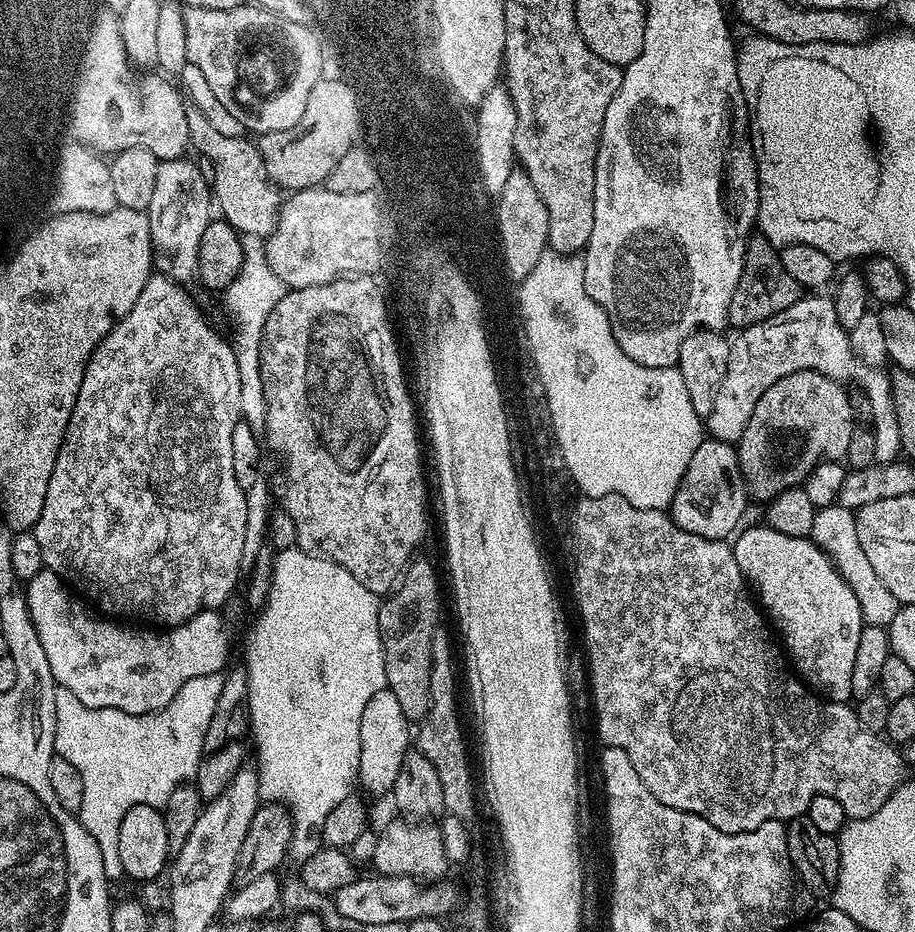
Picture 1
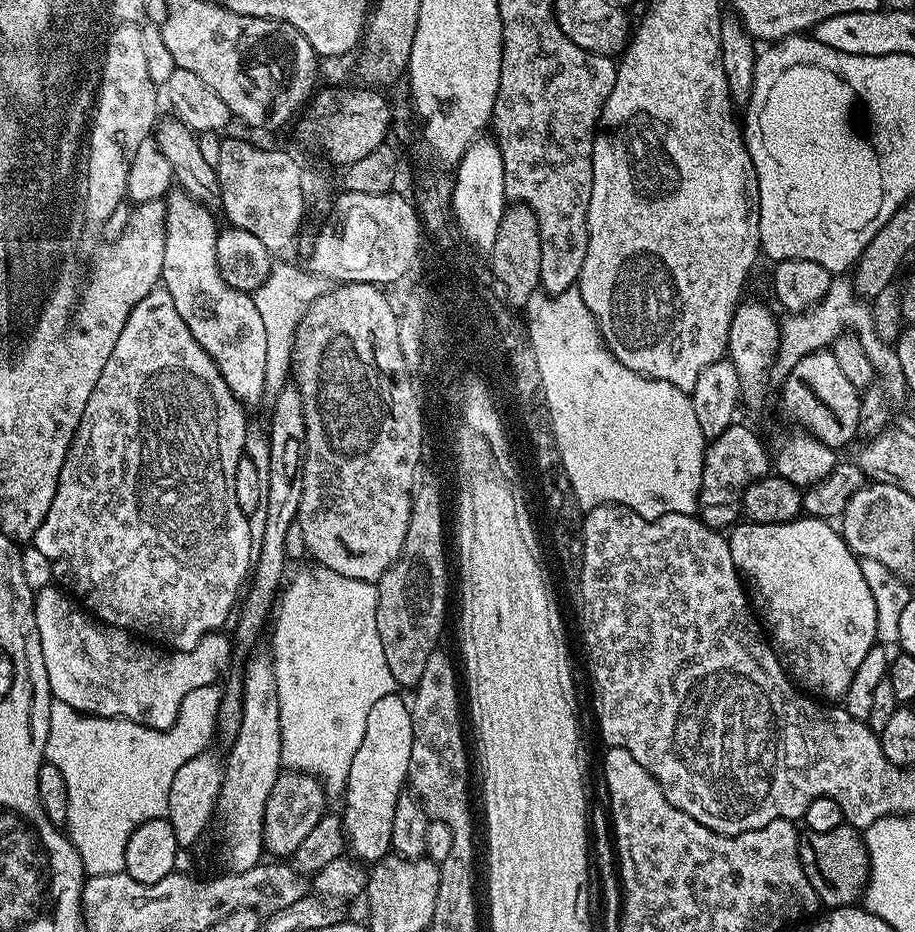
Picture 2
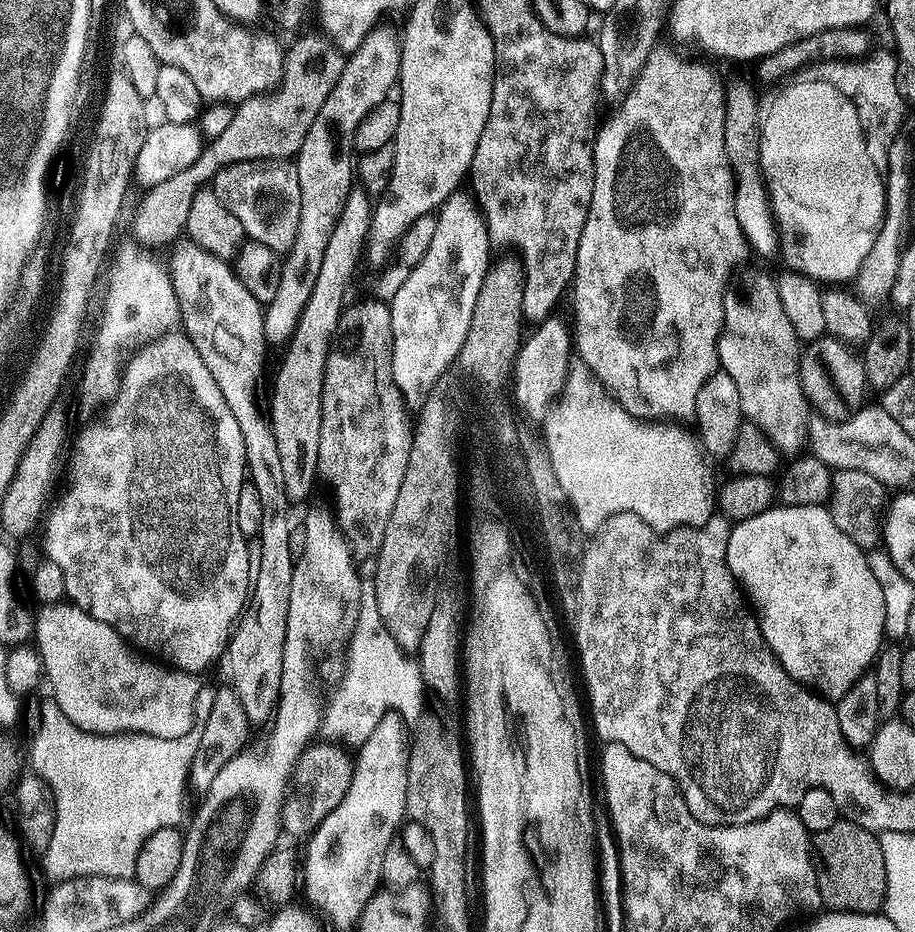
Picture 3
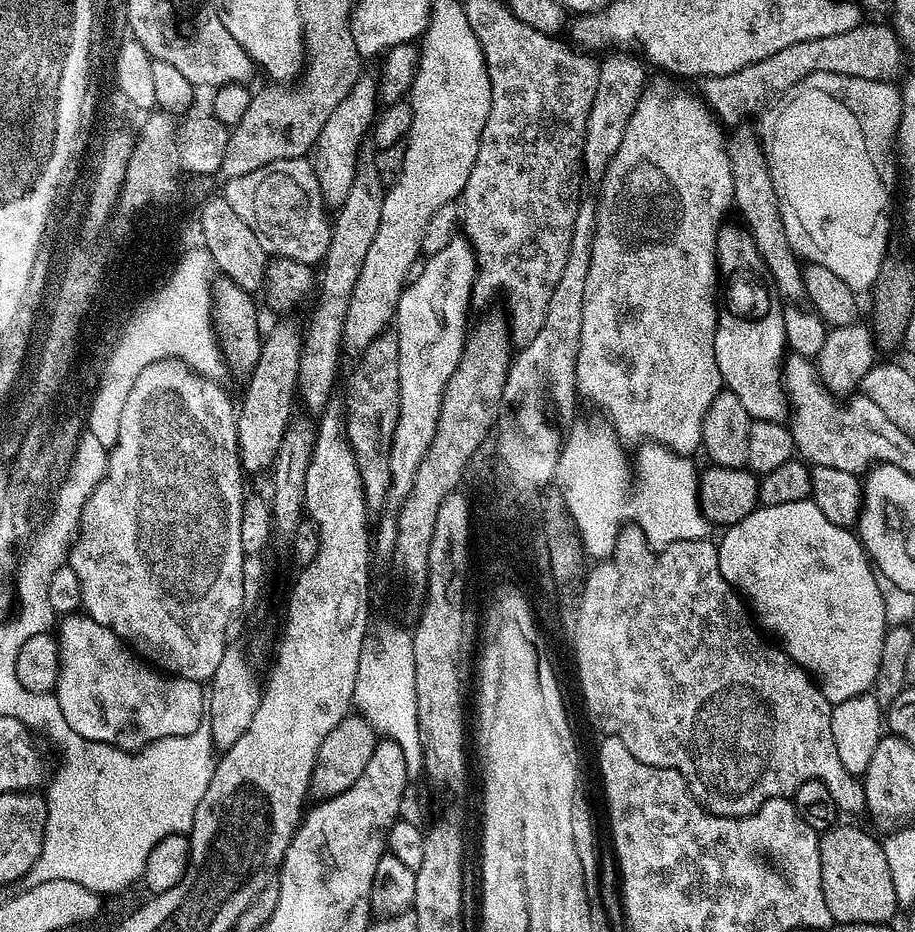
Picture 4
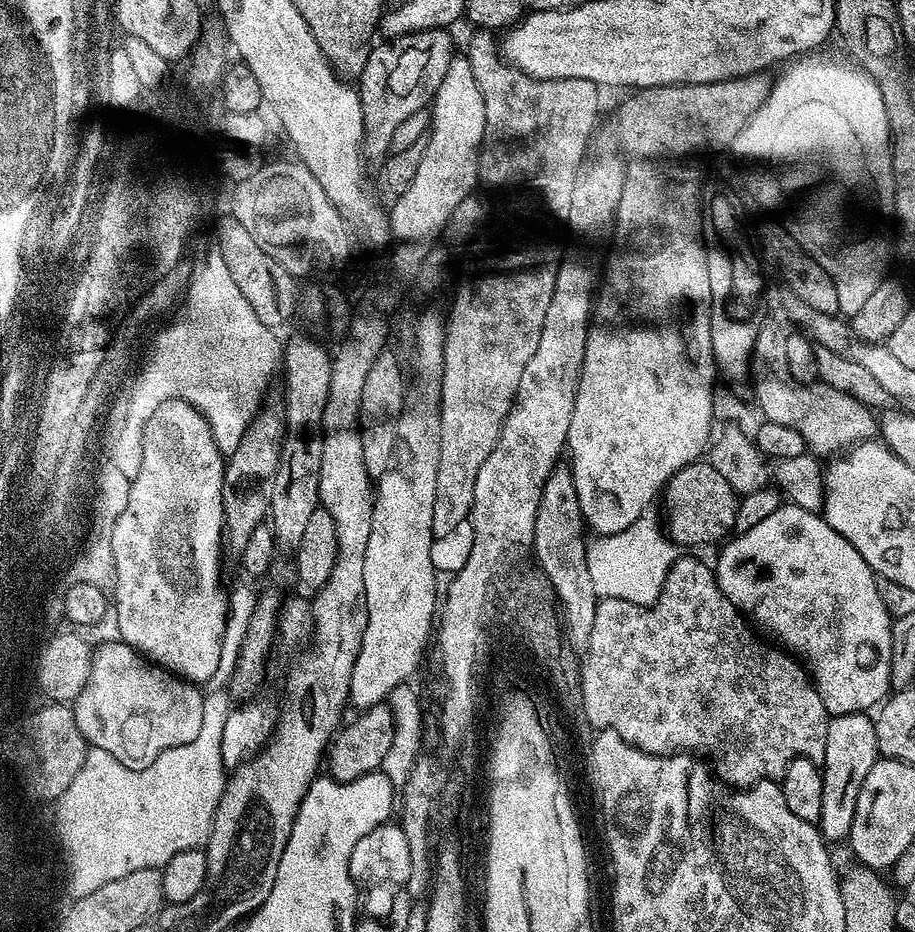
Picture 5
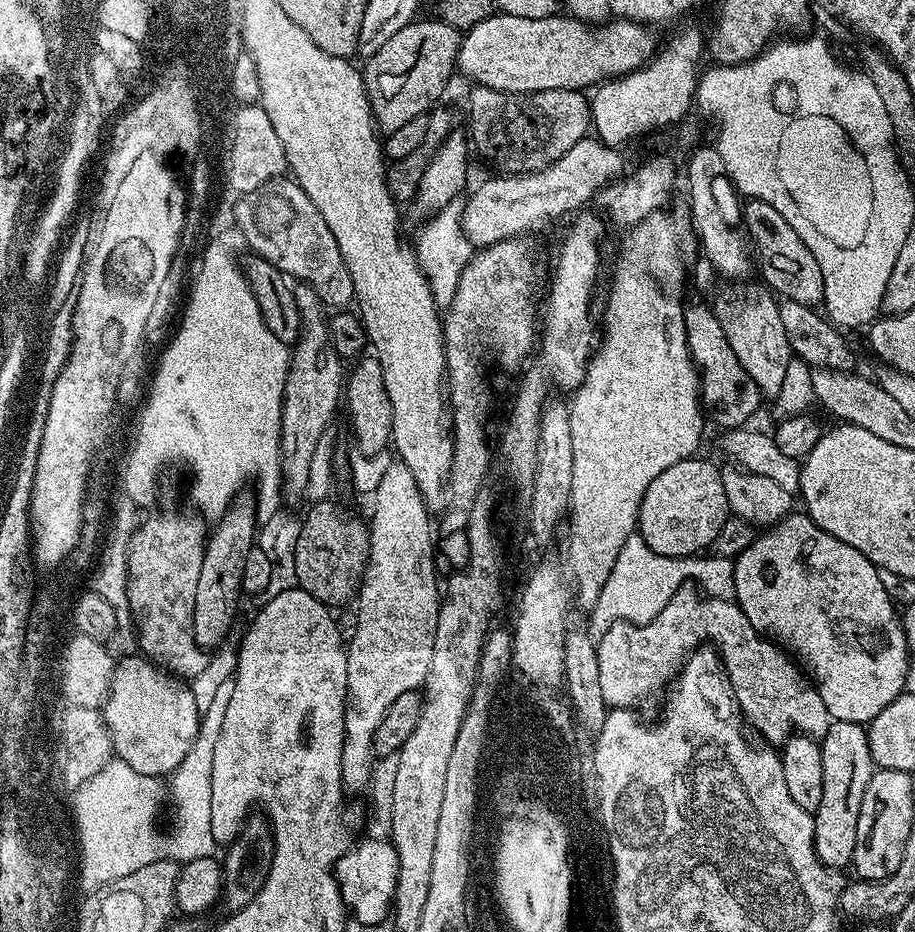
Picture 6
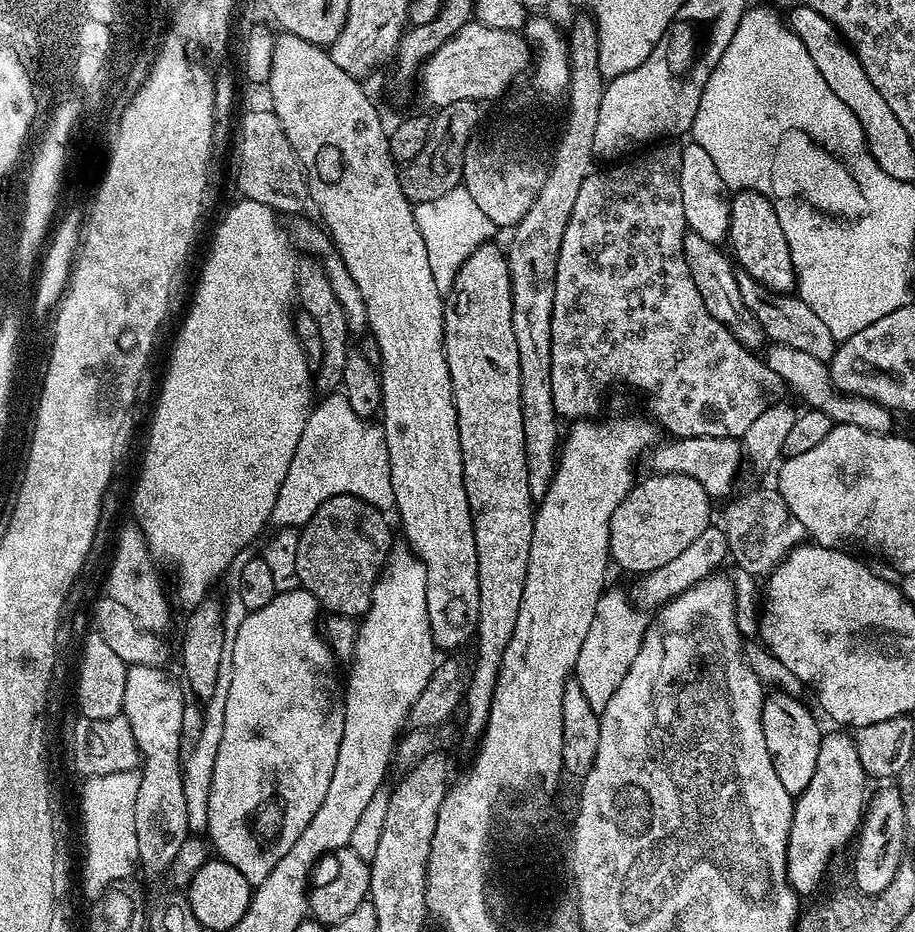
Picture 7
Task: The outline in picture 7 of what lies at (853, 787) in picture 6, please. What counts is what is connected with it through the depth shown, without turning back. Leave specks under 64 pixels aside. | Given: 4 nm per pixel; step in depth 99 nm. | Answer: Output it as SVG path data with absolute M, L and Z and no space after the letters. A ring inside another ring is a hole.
M825 731L821 735L814 778L810 778L810 786L795 797L792 809L788 863L794 866L794 884L801 893L812 892L819 886L832 855L857 835L866 811L866 777L862 762L858 762L855 739L847 731L832 731L836 732Z

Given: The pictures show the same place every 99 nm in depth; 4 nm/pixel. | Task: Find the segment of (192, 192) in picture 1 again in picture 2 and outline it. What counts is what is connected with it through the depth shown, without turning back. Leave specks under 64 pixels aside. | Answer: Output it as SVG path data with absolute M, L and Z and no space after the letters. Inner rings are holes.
M183 190L169 191L164 200L166 210L166 254L162 258L162 287L174 298L174 306L178 314L182 314L182 322L190 326L190 334L214 358L222 378L236 395L236 399L244 406L256 404L265 399L264 374L266 372L266 326L262 323L262 314L258 314L255 299L242 290L234 290L222 278L218 270L218 254L216 253L216 233L218 223L211 211L199 204L194 197Z

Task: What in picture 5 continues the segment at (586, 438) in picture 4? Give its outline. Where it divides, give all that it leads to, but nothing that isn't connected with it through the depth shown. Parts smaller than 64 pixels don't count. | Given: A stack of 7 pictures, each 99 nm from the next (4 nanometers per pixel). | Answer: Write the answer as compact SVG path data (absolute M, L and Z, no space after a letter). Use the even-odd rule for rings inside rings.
M645 514L624 532L592 540L587 545L587 557L590 575L599 594L647 605L659 598L668 570L678 557L678 548L667 535L662 534L661 521L659 524L652 514Z

